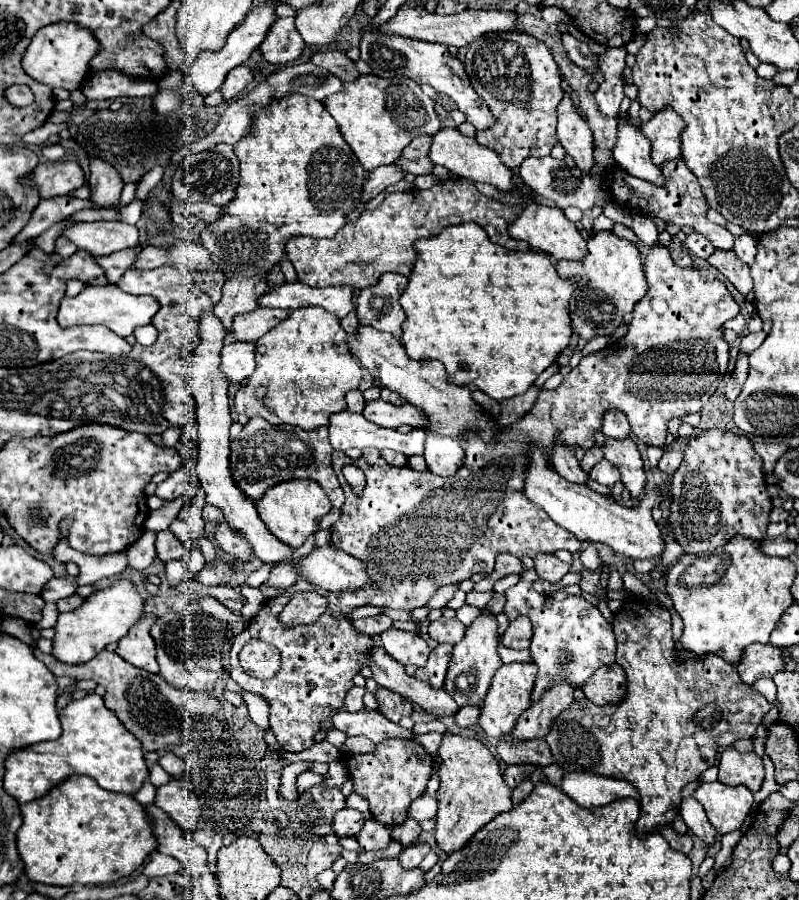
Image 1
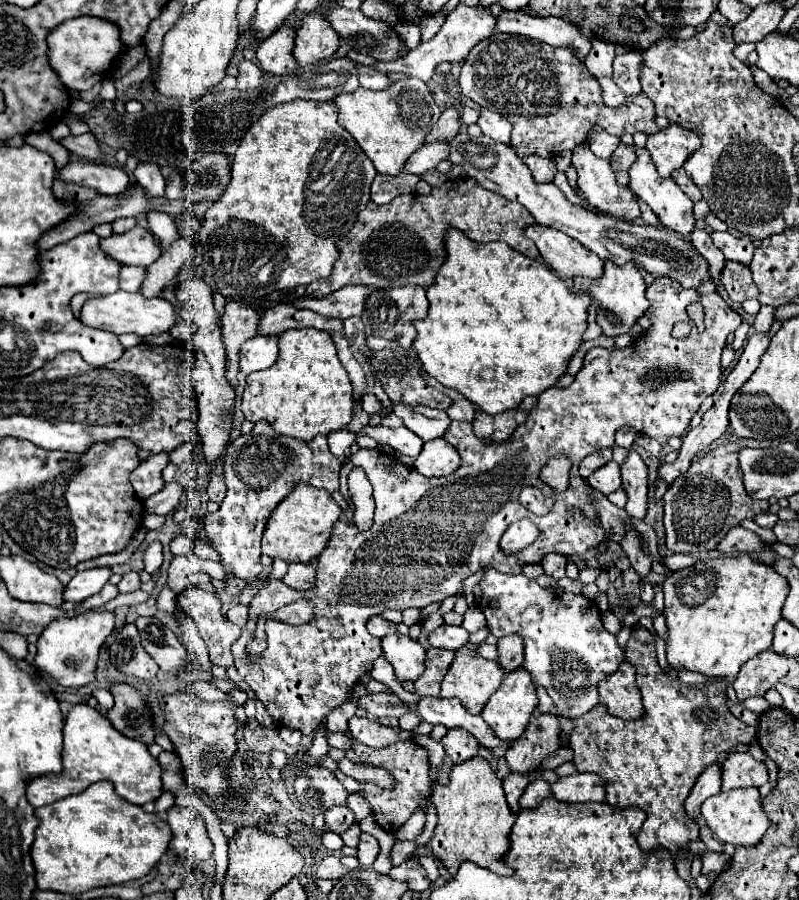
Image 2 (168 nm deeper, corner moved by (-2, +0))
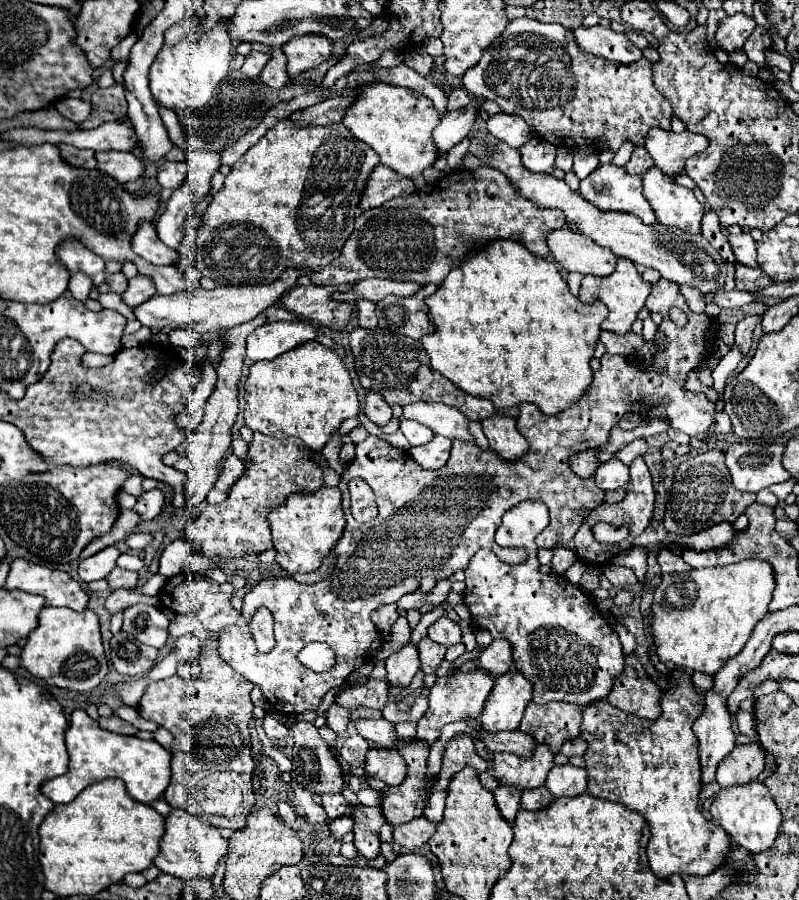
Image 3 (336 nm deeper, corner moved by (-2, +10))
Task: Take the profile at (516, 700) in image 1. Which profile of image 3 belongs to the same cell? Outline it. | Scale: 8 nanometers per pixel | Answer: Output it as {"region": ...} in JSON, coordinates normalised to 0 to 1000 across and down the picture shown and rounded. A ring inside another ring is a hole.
{"region":[[[645,743],[620,752],[617,768],[607,779],[602,806],[607,812],[625,814],[650,810],[660,781],[665,779],[667,761]]]}

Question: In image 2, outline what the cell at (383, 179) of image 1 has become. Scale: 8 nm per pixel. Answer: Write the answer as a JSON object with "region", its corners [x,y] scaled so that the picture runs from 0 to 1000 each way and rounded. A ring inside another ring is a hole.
{"region":[[[544,157],[539,161],[529,161],[509,181],[504,183],[504,192],[517,192],[517,194],[529,194],[537,188],[544,188],[544,183],[562,172],[562,161],[559,157]]]}

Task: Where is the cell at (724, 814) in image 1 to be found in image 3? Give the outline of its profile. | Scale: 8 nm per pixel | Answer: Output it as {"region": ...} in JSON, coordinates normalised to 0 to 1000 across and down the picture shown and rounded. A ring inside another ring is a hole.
{"region":[[[937,870],[937,872],[922,872],[922,874],[912,874],[912,877],[902,877],[897,888],[890,892],[887,903],[892,906],[892,910],[915,928],[915,932],[935,943],[937,948],[952,948],[957,943],[965,943],[975,919],[977,919],[977,901],[970,894],[965,881],[960,879],[957,870]]]}

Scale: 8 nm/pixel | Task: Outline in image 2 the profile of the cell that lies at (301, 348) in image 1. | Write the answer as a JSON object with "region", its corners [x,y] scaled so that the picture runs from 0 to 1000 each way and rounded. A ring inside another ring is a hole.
{"region":[[[394,363],[352,370],[349,399],[344,406],[309,419],[302,457],[309,468],[322,470],[324,466],[332,466],[349,483],[377,490],[429,477],[439,468],[442,434],[414,372]]]}

